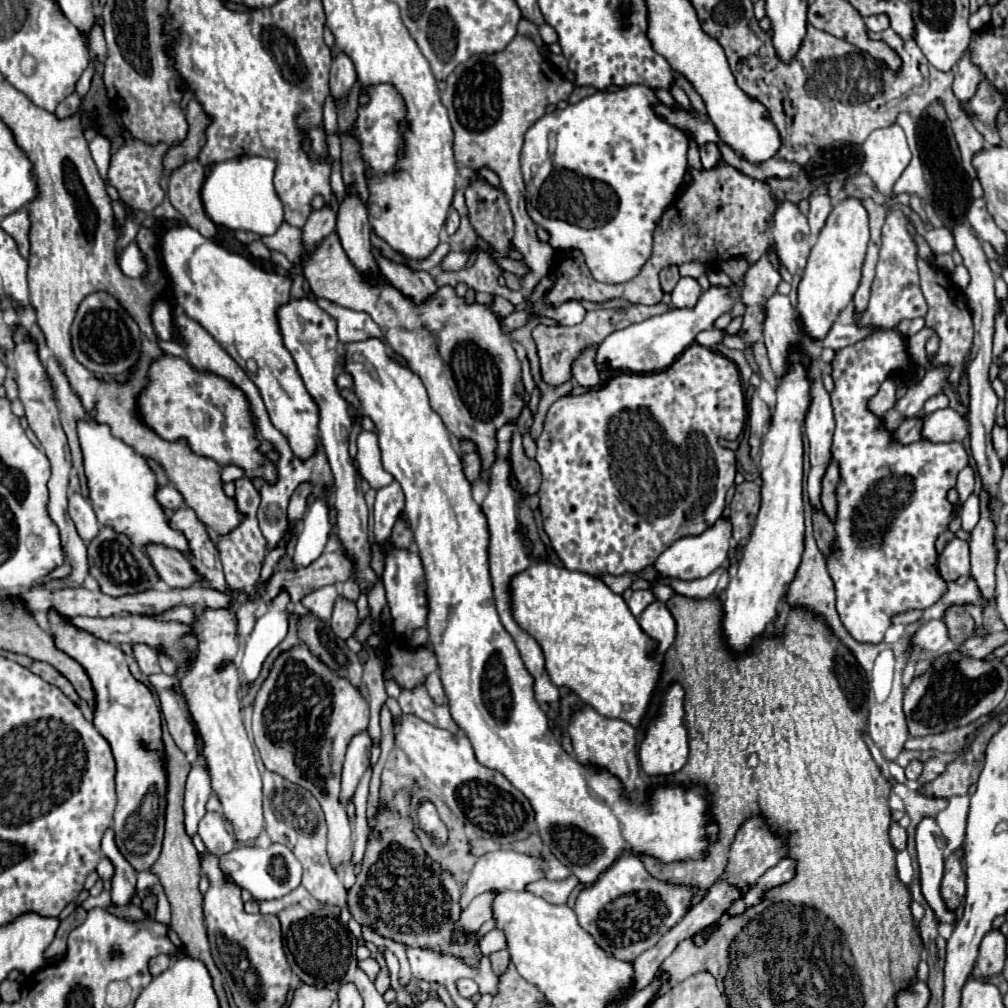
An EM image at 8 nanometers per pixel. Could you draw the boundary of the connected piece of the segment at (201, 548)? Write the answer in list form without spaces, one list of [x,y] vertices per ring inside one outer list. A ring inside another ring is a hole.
[[[181,506],[171,516],[171,526],[187,536],[193,554],[191,562],[195,570],[199,570],[199,574],[205,578],[203,584],[217,590],[225,590],[225,576],[223,576],[219,552],[209,538],[207,526],[197,518],[195,510],[191,510],[189,506]]]

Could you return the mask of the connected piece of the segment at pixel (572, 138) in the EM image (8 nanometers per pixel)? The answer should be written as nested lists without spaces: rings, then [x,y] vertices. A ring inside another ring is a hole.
[[[647,86],[595,92],[563,110],[557,108],[547,112],[525,134],[521,170],[527,178],[527,214],[537,226],[549,232],[553,250],[579,250],[585,256],[593,278],[599,282],[619,284],[629,282],[639,274],[643,262],[651,256],[653,230],[663,216],[663,210],[675,202],[675,194],[679,194],[683,176],[689,168],[689,140],[683,132],[655,116],[651,110],[653,102],[657,102],[657,98]],[[531,166],[537,166],[535,174],[531,172]]]

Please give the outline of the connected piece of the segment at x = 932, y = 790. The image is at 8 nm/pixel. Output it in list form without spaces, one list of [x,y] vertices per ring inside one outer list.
[[[997,720],[991,722],[987,728],[983,728],[969,744],[967,752],[949,762],[943,774],[939,774],[933,782],[919,786],[919,794],[935,794],[935,798],[951,798],[967,794],[983,770],[985,748],[997,730],[999,730]]]

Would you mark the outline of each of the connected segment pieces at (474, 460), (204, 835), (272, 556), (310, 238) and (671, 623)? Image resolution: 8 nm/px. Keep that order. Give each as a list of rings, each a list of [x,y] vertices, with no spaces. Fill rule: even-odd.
[[[461,442],[461,452],[463,452],[463,464],[465,464],[465,476],[473,482],[479,478],[481,474],[481,460],[479,454],[475,450],[475,446],[471,442]]]
[[[207,812],[199,822],[197,834],[211,854],[223,856],[235,848],[235,836],[225,826],[225,818],[219,812]]]
[[[281,544],[279,548],[267,552],[267,556],[265,556],[265,564],[263,564],[263,570],[261,570],[261,582],[265,582],[265,580],[273,574],[273,570],[277,568],[277,562],[279,562],[279,558],[283,556],[283,552],[285,552],[283,544]]]
[[[323,206],[309,216],[307,224],[303,226],[303,242],[307,250],[313,250],[327,234],[335,230],[335,218],[337,216],[331,206]]]
[[[655,600],[653,604],[649,604],[649,606],[641,612],[639,624],[641,624],[641,628],[643,628],[653,640],[657,640],[657,644],[659,644],[657,652],[659,652],[659,654],[665,654],[667,648],[669,648],[669,646],[673,644],[673,640],[675,640],[675,620],[673,620],[669,608],[667,608],[663,602]]]

